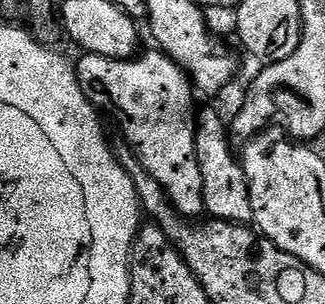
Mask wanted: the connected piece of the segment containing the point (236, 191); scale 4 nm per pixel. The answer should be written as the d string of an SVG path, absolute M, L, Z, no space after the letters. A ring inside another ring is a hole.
M216 106L200 108L195 119L197 132L197 160L203 173L203 201L205 210L212 218L227 222L252 224L251 189L247 185L247 173L241 168L238 152L233 152L231 127L218 113ZM230 143L230 144L229 144ZM233 146L233 147L232 147Z

